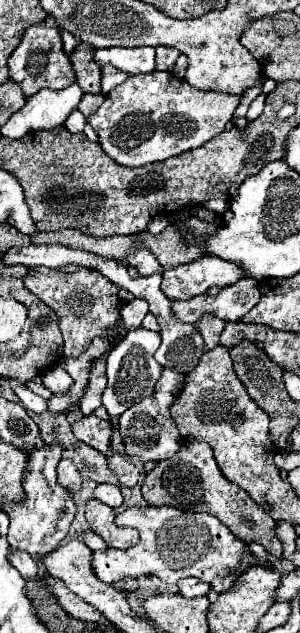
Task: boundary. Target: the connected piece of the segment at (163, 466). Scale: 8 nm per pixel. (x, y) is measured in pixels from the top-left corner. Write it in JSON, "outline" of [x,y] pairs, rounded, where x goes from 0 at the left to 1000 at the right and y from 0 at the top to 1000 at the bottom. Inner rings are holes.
{"outline":[[[617,697],[597,716],[557,728],[530,728],[523,738],[490,747],[477,760],[477,788],[497,798],[570,798],[603,807],[643,810],[697,810],[723,817],[737,826],[763,833],[763,839],[817,858],[863,858],[877,861],[910,880],[937,880],[943,861],[917,845],[917,823],[830,785],[823,776],[777,766],[770,760],[743,757],[730,735],[717,731],[710,709],[690,700],[630,700]],[[803,817],[837,817],[843,833],[823,833]]]}

